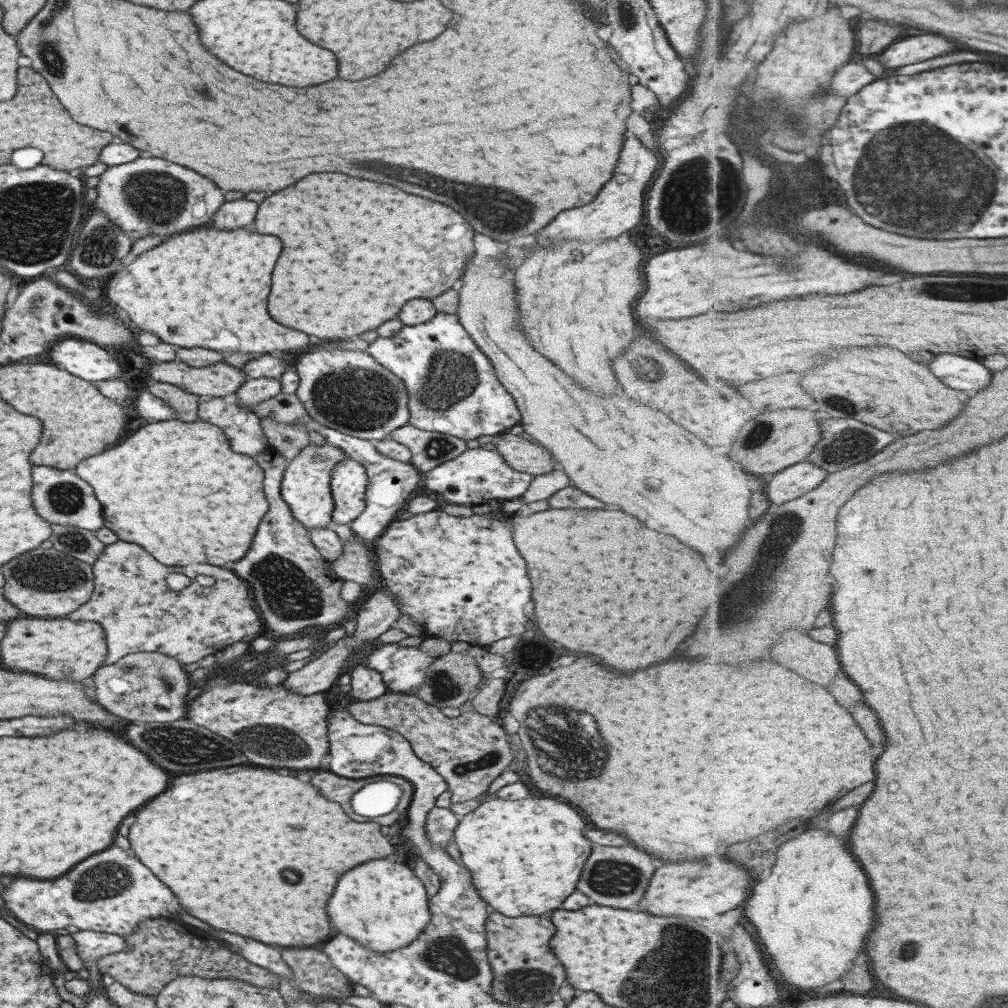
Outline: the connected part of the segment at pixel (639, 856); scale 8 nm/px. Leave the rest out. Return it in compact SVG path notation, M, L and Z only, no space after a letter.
M593 846L581 876L577 880L577 890L585 894L591 904L633 910L653 874L653 860L645 854L635 850L635 846Z

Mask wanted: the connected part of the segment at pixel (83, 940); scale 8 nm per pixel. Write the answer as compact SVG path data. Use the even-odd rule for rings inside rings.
M76 931L70 936L75 941L75 950L83 963L83 969L88 974L88 984L103 989L101 974L95 965L95 960L105 954L123 952L127 946L123 937L93 931Z

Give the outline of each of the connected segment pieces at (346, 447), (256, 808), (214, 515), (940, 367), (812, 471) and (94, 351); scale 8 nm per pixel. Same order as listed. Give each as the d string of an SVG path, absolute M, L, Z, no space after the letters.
M317 426L316 430L323 436L324 442L343 451L346 456L359 462L366 471L366 489L364 492L364 509L348 523L352 536L361 540L373 541L384 528L393 521L405 507L405 502L410 498L409 493L419 486L421 474L409 462L399 462L379 454L370 441L355 438L330 428Z
M231 766L231 768L217 768L217 770L211 770L211 772L201 772L201 774L191 774L191 776L177 776L177 778L173 778L173 782L169 784L169 788L167 788L165 792L157 794L157 798L151 798L147 804L143 804L143 806L137 810L135 820L133 820L133 824L129 826L127 840L129 840L129 848L135 852L135 856L139 858L139 862L141 862L143 866L147 866L147 868L149 868L149 870L151 870L151 872L153 872L153 874L171 890L171 892L175 892L175 898L179 900L179 904L183 906L183 910L185 910L187 914L191 914L191 916L203 920L205 924L209 924L209 926L213 926L213 928L217 928L217 930L225 930L225 932L231 932L231 934L239 934L239 936L245 936L245 938L253 938L253 940L263 942L263 944L277 944L277 946L291 946L297 948L299 948L299 946L311 947L311 944L317 944L317 942L321 942L321 940L327 938L327 934L329 934L329 920L327 920L327 914L325 914L325 904L327 904L327 900L329 900L329 896L331 896L331 892L333 892L333 888L335 888L337 878L339 878L345 870L349 870L349 868L353 868L353 866L357 866L357 864L361 864L361 862L365 862L365 860L385 858L385 856L389 856L389 854L393 852L393 848L391 848L391 844L387 842L387 838L381 836L379 824L375 824L375 822L361 822L361 824L351 822L349 816L345 816L343 810L341 810L335 802L327 802L323 796L319 796L319 792L317 792L311 784L299 782L299 780L293 778L293 776L275 774L273 770L259 768L259 766L245 766L245 770L243 770L243 766Z
M167 419L166 421L146 424L143 428L135 430L130 436L127 436L121 444L109 448L107 452L95 454L93 458L85 458L83 462L77 464L77 467L73 468L73 472L81 480L89 484L94 492L94 497L99 500L101 512L103 512L103 526L109 528L111 532L115 532L118 540L133 542L133 544L145 548L153 558L157 558L165 566L187 566L187 564L193 564L193 562L205 562L205 564L213 564L213 566L223 566L225 562L235 562L249 548L249 542L251 542L251 538L255 534L255 528L257 528L261 516L267 510L267 502L265 502L263 490L261 490L261 480L263 480L264 474L261 468L255 464L253 457L231 452L229 442L227 442L227 437L223 434L223 431L217 426L201 420L177 422L175 419Z
M939 354L931 364L931 370L957 390L983 390L993 380L993 371L977 360L957 354Z
M807 460L794 464L777 472L765 485L765 494L769 501L777 505L791 502L813 492L828 477L827 469Z
M75 337L54 342L47 356L56 367L91 383L121 376L121 366L102 347Z

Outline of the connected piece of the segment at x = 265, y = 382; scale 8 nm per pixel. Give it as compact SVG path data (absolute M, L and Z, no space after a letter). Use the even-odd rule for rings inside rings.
M257 377L242 382L236 390L235 396L237 405L247 410L247 408L257 406L260 402L269 400L279 393L280 382L277 378Z

